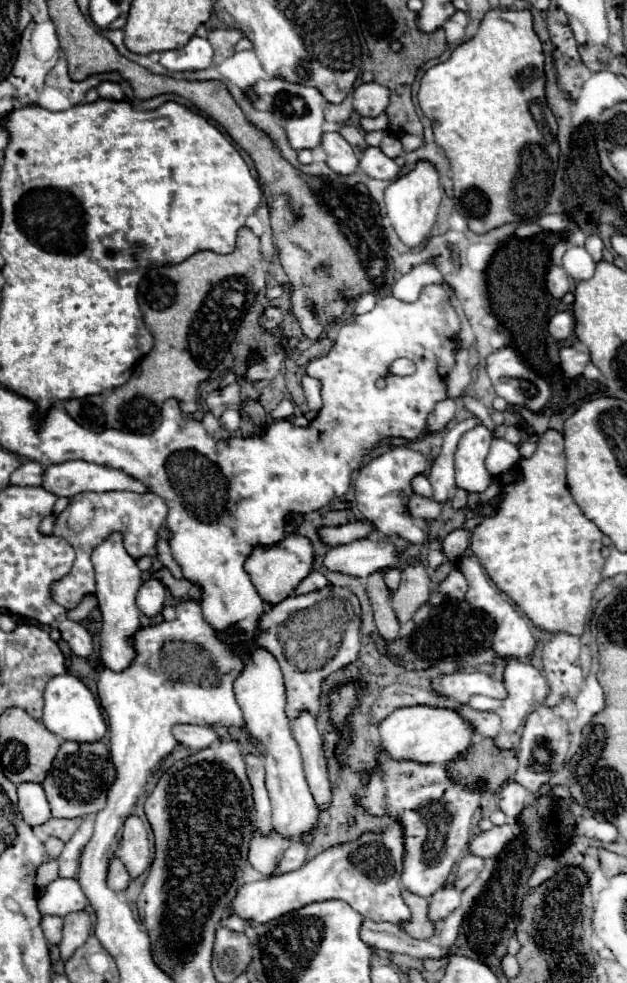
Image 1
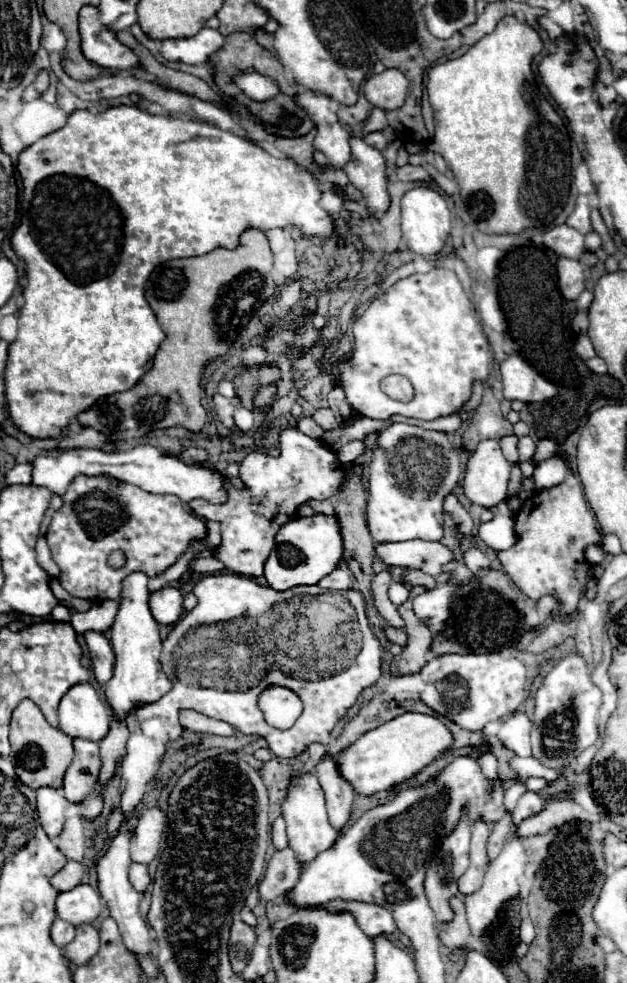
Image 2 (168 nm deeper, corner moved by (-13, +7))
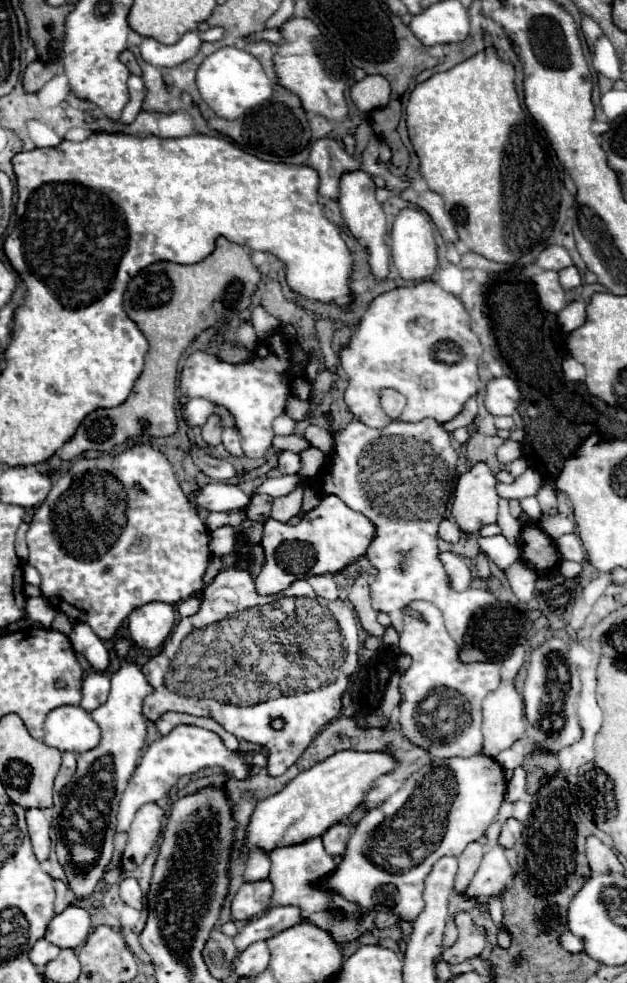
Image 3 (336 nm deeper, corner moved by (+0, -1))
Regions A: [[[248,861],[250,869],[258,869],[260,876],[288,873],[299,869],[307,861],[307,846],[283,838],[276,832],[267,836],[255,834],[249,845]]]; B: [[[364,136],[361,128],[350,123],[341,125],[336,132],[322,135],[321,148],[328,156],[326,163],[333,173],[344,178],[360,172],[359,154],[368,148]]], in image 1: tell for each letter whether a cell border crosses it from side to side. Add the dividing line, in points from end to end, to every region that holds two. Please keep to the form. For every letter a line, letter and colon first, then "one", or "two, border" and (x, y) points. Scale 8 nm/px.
A: two, border (291, 840), (273, 868), (273, 873)
B: two, border (338, 130), (339, 134), (358, 154)

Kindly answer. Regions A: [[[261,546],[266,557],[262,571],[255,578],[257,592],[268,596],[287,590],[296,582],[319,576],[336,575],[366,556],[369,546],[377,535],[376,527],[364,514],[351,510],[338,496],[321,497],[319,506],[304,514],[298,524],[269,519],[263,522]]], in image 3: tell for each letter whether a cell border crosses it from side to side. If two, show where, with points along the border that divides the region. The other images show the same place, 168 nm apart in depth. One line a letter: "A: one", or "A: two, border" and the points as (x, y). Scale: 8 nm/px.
A: one

